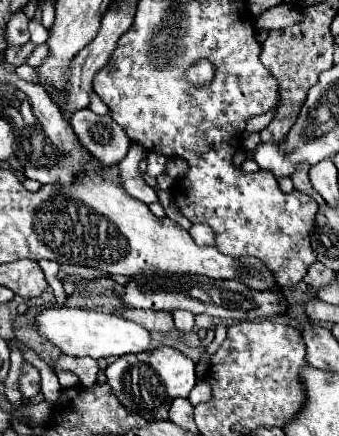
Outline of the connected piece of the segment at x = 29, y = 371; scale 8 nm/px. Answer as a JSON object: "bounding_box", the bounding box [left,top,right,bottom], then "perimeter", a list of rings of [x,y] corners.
{"bounding_box":[19,364,41,398],"perimeter":[[[23,364],[23,374],[21,374],[21,386],[19,386],[23,398],[35,398],[41,392],[41,376],[39,370],[33,368],[31,364]]]}

